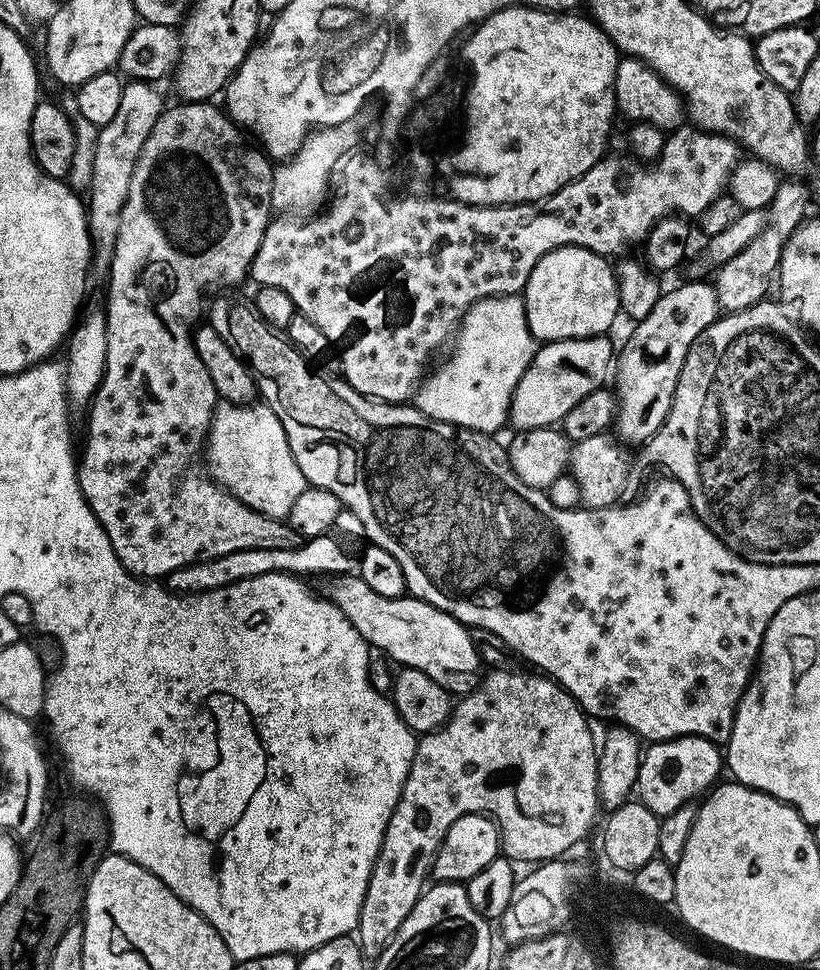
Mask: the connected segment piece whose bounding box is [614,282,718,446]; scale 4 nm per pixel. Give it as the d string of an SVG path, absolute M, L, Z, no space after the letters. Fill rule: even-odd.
M708 282L688 283L692 284L672 288L669 292L667 289L661 294L654 310L650 310L650 314L636 324L630 342L619 349L618 363L614 368L614 432L616 430L615 435L625 445L651 441L652 435L664 425L664 419L672 409L674 390L690 346L718 319L715 287Z

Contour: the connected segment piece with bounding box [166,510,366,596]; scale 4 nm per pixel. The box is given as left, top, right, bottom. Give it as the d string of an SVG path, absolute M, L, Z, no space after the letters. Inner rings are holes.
M341 510L334 518L334 526L326 534L314 536L290 550L234 550L234 554L222 554L206 562L194 562L174 570L166 578L166 586L181 596L195 596L201 592L218 590L246 578L258 578L271 572L286 572L297 578L308 578L311 572L327 574L352 574L360 567L360 559L366 547L362 521L353 512Z

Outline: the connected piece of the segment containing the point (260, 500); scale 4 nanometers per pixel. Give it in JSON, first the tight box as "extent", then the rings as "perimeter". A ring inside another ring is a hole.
{"extent":[206,402,309,520],"perimeter":[[[225,402],[217,403],[212,421],[208,427],[208,439],[206,441],[206,456],[208,452],[208,468],[207,475],[211,476],[221,488],[225,488],[230,494],[234,494],[246,506],[250,506],[254,510],[258,510],[262,514],[266,514],[275,520],[284,520],[290,514],[290,506],[294,506],[294,502],[298,498],[298,494],[302,494],[304,488],[309,487],[306,478],[302,474],[302,470],[298,470],[298,462],[294,462],[294,454],[290,454],[290,442],[286,442],[286,430],[282,430],[282,422],[278,422],[276,415],[266,406],[256,408],[255,403],[251,404],[229,404]]]}

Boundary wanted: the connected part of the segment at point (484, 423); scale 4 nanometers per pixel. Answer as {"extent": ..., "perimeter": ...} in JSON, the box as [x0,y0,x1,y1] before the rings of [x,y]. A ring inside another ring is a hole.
{"extent":[414,295,538,434],"perimeter":[[[519,295],[491,296],[485,300],[479,300],[477,304],[471,304],[468,313],[471,316],[482,316],[482,318],[474,324],[472,332],[457,331],[454,337],[456,349],[452,352],[452,360],[446,361],[445,364],[437,363],[425,375],[420,381],[419,388],[416,389],[414,404],[420,411],[435,420],[456,424],[459,428],[474,432],[496,434],[503,424],[509,423],[508,411],[512,409],[512,395],[522,374],[526,374],[534,358],[538,341],[528,328],[524,302]]]}

